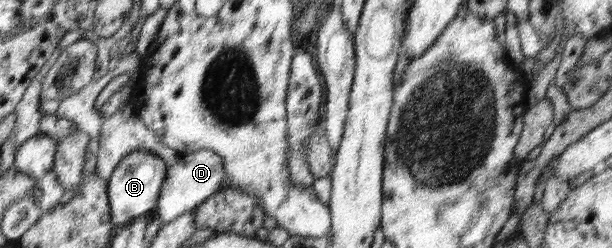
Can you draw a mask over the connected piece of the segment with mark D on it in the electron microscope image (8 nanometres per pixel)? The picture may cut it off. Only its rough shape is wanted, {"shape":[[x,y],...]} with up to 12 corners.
{"shape":[[215,151],[168,168],[154,212],[161,224],[199,207],[227,183]]}

